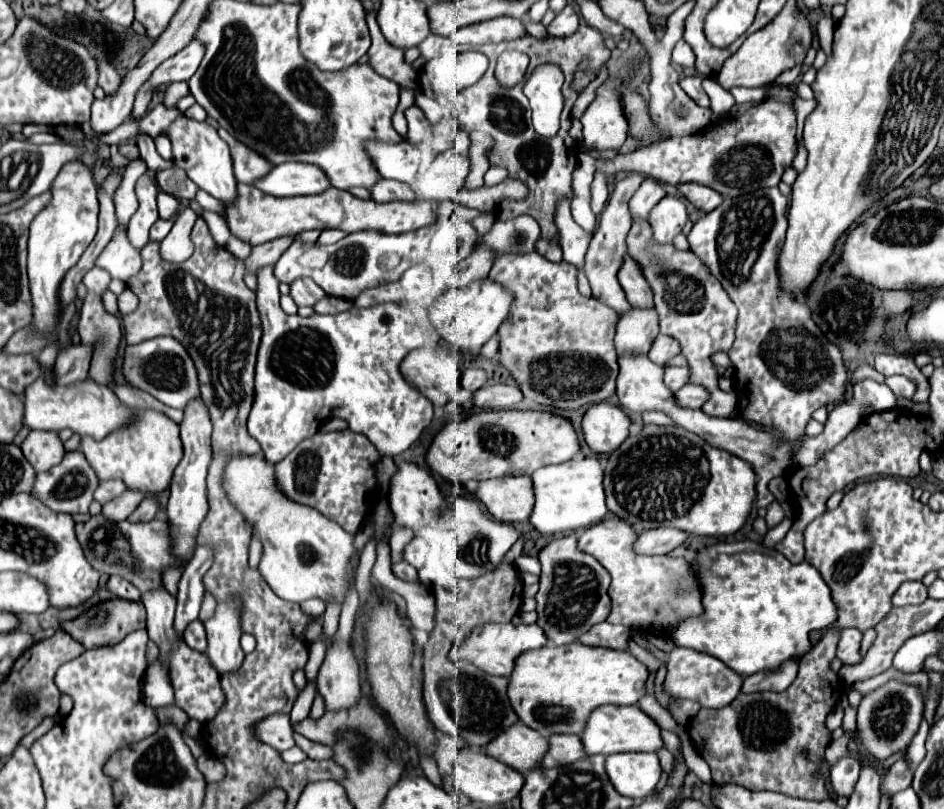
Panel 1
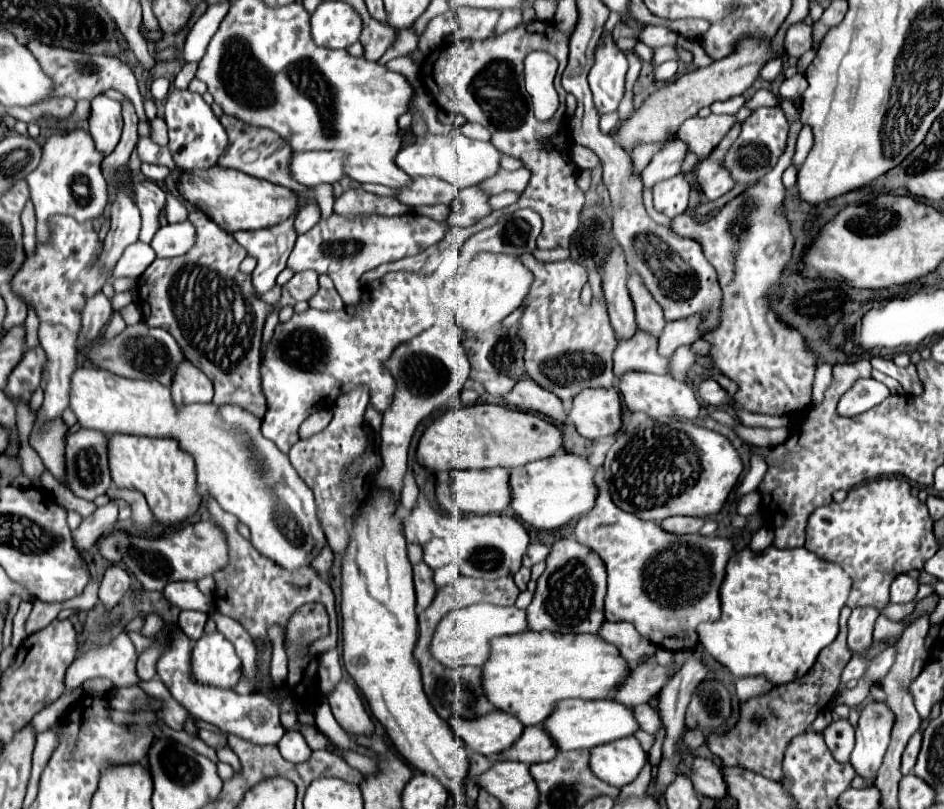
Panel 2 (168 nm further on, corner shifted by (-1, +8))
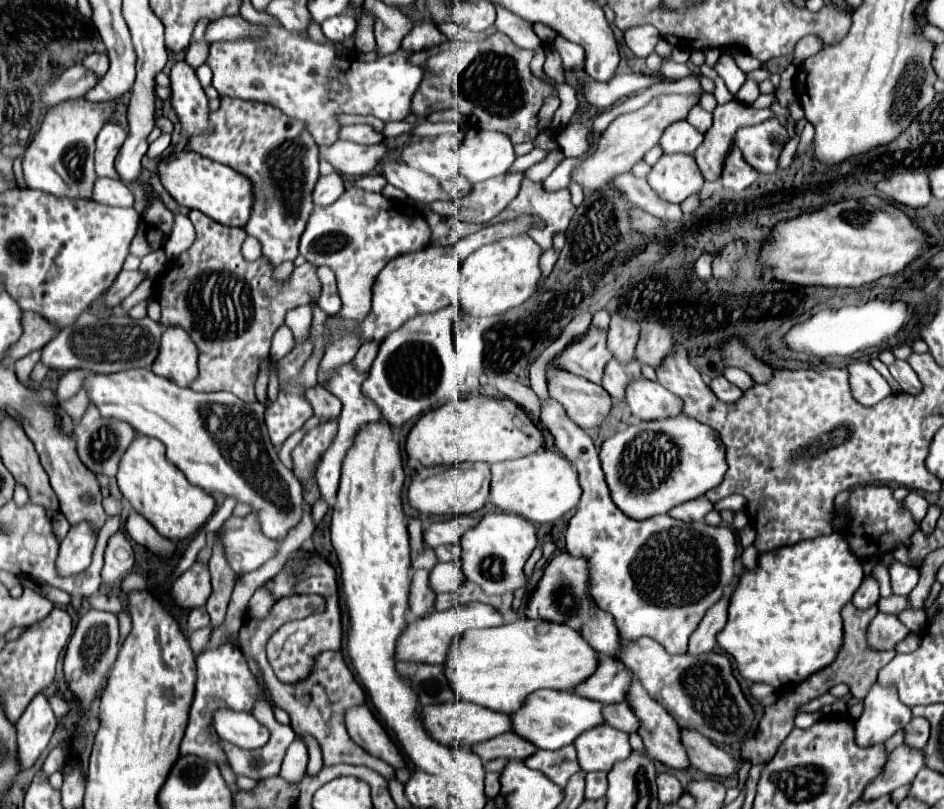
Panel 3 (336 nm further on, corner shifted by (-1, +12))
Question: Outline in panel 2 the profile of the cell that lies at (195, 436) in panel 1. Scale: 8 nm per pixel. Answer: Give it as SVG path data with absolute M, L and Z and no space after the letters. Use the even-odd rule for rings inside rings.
M183 361L177 377L171 385L171 395L175 407L183 407L189 403L211 403L213 401L213 385L205 373L201 373L189 361Z

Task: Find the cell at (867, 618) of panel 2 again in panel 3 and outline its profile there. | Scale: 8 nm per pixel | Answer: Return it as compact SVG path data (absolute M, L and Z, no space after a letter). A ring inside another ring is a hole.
M865 575L861 587L857 589L853 597L853 605L859 609L867 609L869 605L875 605L879 601L879 581L873 575Z

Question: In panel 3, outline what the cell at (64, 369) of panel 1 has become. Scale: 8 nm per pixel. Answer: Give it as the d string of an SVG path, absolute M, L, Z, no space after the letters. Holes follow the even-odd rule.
M141 269L137 271L121 271L119 277L115 279L115 283L111 285L111 289L105 295L105 301L109 307L117 307L125 297L129 297L137 285L145 279L145 273Z

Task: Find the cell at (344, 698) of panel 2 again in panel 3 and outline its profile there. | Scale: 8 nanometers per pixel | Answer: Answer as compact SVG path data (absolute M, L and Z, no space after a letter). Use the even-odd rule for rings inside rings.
M353 707L349 709L349 715L345 717L347 731L351 739L363 747L367 753L387 761L393 769L405 769L407 763L393 743L393 739L387 735L383 725L375 719L375 715L367 707Z

